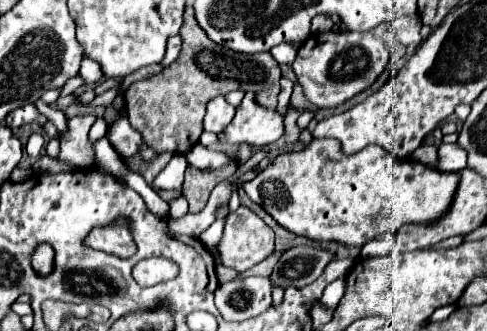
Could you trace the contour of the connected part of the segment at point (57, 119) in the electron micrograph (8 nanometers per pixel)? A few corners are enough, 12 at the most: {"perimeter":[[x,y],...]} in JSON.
{"perimeter":[[42,99],[34,105],[56,126],[61,134],[67,131],[67,118],[63,112],[51,108]]}

